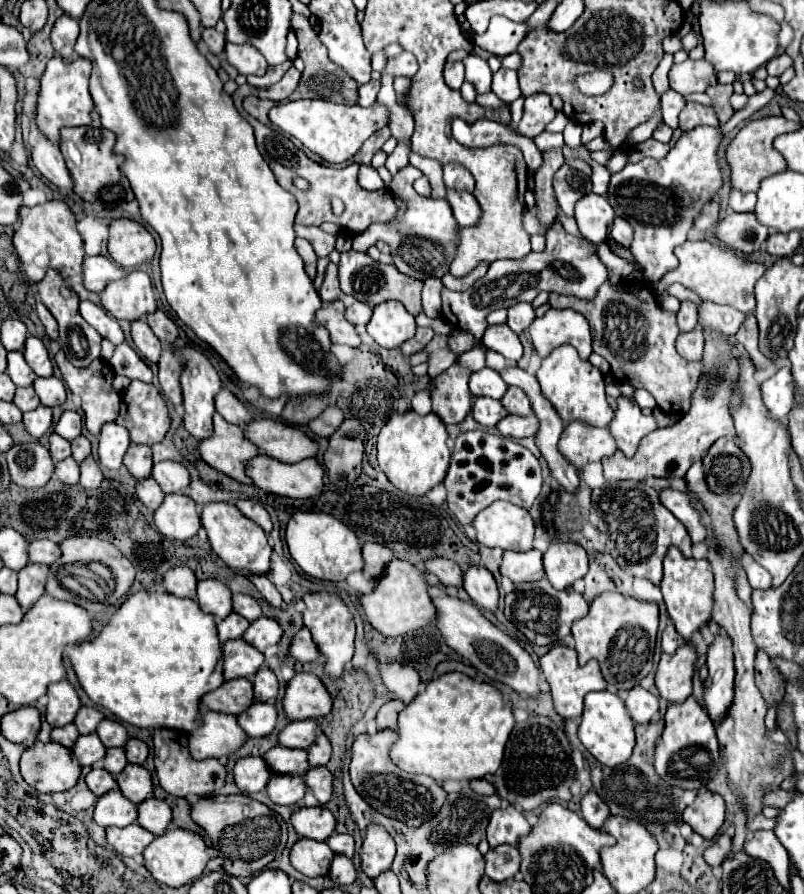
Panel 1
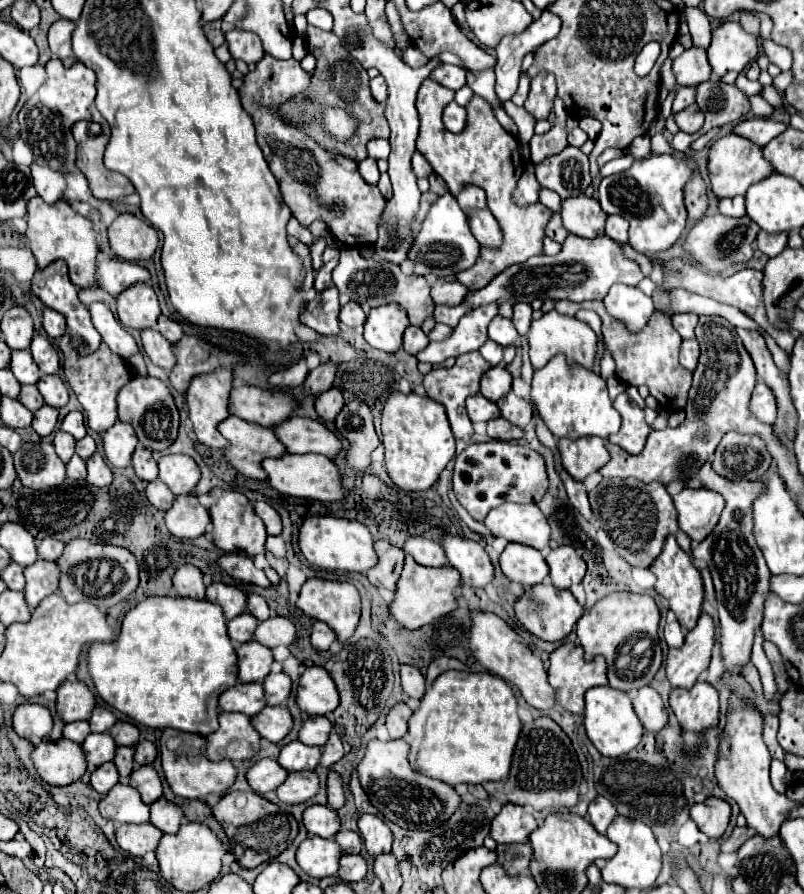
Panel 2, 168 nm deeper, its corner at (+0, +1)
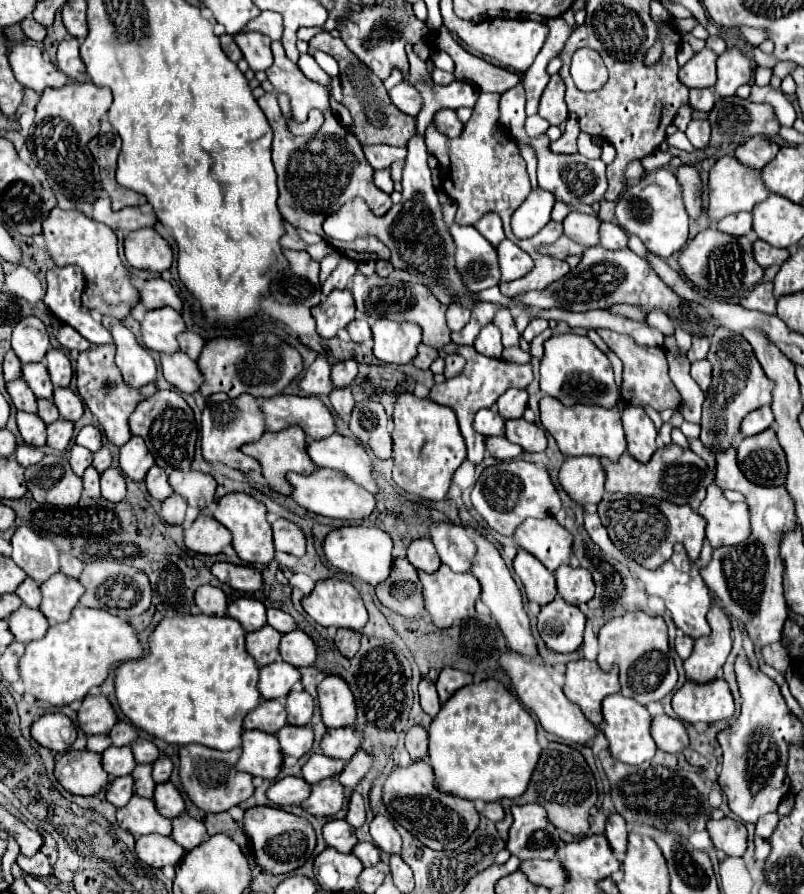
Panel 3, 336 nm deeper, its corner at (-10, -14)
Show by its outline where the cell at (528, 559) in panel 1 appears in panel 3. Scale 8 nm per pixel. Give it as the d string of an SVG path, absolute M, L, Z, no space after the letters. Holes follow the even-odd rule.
M519 549L519 553L513 559L513 569L521 579L529 601L547 605L555 599L555 595L557 595L555 575L543 563L539 563L539 559L535 559L527 551Z

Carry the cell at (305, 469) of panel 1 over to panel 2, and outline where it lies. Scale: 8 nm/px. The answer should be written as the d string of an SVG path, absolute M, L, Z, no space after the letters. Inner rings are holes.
M283 454L279 458L267 458L261 462L261 468L267 472L269 484L287 496L307 498L307 500L321 500L321 502L337 502L343 498L343 486L333 460L321 454Z

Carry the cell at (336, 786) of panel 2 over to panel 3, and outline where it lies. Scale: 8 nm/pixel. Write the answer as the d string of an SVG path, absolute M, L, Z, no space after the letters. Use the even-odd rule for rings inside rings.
M353 791L351 795L351 803L349 803L349 813L347 813L347 823L351 827L361 827L365 823L365 803L363 803L363 797Z

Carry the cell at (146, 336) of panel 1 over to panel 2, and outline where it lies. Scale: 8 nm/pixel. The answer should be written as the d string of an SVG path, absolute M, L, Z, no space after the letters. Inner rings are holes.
M141 330L141 342L145 354L151 358L153 364L171 370L175 366L175 356L171 352L171 344L157 332L157 330Z

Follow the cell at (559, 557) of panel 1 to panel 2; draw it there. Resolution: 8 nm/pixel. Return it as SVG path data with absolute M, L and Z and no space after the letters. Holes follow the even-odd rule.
M557 546L545 560L551 568L551 582L557 588L569 588L575 582L581 582L585 576L585 562L571 546Z

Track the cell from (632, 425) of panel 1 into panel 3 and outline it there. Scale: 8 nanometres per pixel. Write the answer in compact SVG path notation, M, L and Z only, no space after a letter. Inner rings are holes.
M627 405L621 413L623 427L625 427L625 437L627 437L627 451L641 463L647 463L651 455L657 449L655 437L657 429L649 415L641 407Z

